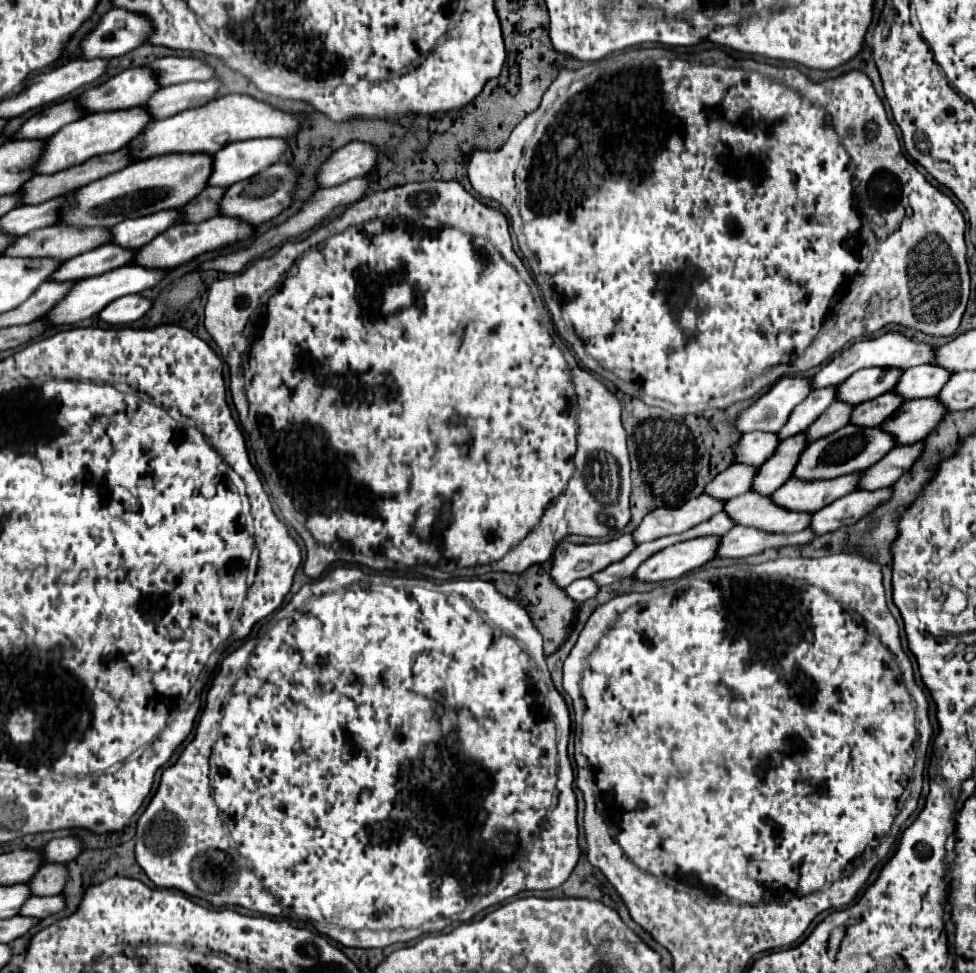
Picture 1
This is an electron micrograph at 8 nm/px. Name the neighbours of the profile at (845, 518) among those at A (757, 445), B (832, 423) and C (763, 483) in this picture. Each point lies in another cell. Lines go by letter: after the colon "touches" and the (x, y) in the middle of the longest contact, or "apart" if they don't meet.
A: apart
B: apart
C: apart

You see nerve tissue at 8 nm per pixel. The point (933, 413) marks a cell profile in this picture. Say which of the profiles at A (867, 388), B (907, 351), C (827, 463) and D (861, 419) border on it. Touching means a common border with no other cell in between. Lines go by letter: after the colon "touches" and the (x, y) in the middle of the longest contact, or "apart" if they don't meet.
A: apart
B: apart
C: touches (888, 434)
D: touches (889, 414)

